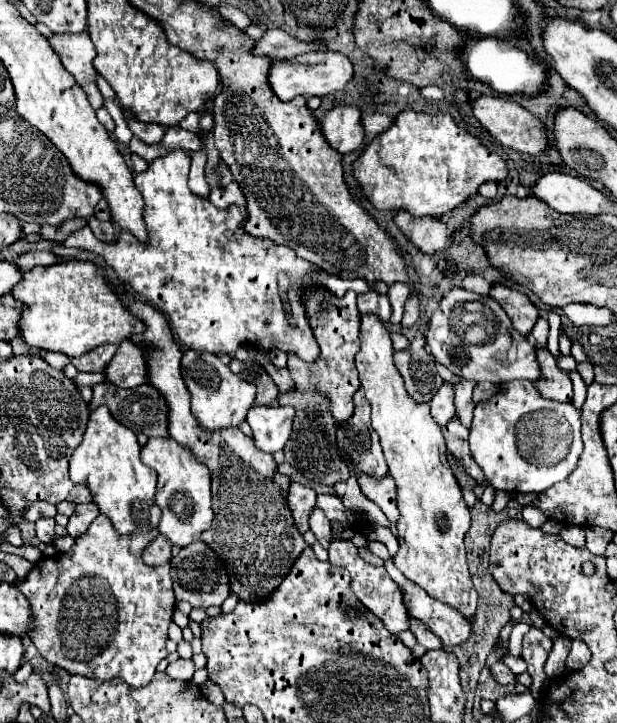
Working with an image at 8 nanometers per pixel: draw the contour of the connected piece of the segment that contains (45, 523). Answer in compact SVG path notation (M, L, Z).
M43 517L43 519L39 519L35 525L37 525L37 537L39 537L43 543L51 543L51 541L53 541L53 531L55 531L55 519Z

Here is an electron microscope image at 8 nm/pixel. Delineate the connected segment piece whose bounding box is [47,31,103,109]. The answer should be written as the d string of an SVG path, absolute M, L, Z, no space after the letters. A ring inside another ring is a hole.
M87 31L83 33L53 33L49 39L49 45L59 55L63 67L75 77L75 81L81 85L81 89L87 93L89 103L93 109L103 107L103 97L95 85L97 71L93 67L95 59L95 45Z

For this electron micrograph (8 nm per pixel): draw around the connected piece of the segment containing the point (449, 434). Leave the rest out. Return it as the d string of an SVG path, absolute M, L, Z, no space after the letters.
M457 417L451 419L451 423L447 423L443 427L443 437L447 441L447 449L453 453L453 457L459 461L459 465L479 483L485 485L485 475L481 471L481 467L473 461L471 451L469 451L469 429L461 425L461 421Z

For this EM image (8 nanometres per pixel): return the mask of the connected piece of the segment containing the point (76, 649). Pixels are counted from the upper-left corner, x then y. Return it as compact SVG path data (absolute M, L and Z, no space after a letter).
M99 515L83 537L75 539L71 553L57 553L53 557L43 557L33 565L25 581L19 585L21 593L29 599L33 611L35 629L31 631L31 641L37 651L57 669L71 675L83 675L95 681L111 681L121 677L131 687L147 685L161 659L167 657L167 629L173 621L175 595L171 587L169 567L149 567L143 563L141 553L157 533L115 533L111 521Z

